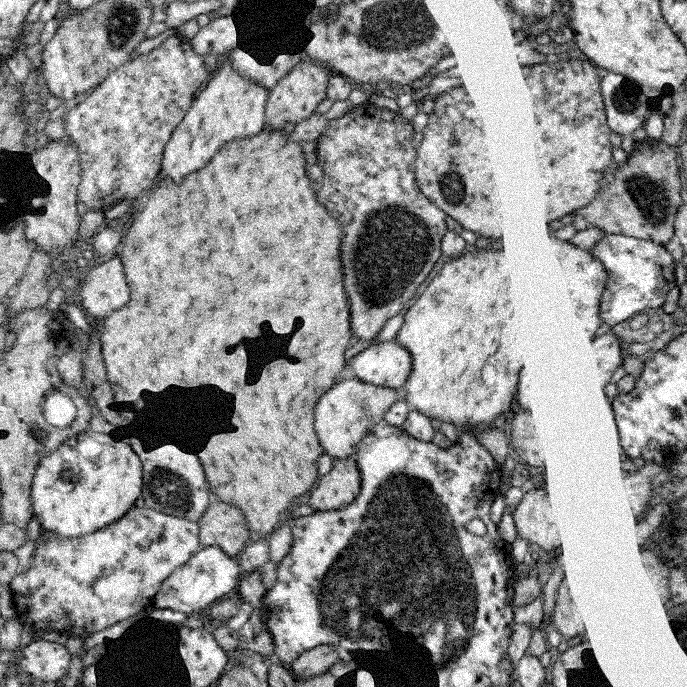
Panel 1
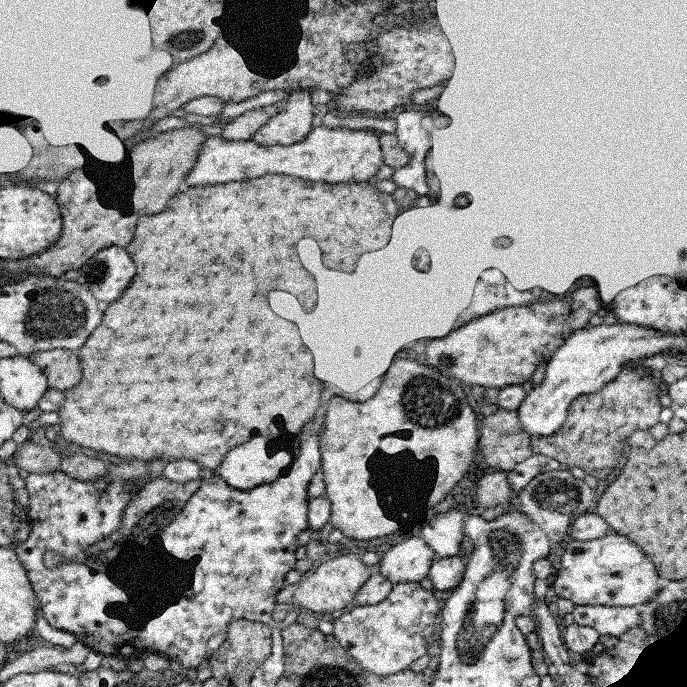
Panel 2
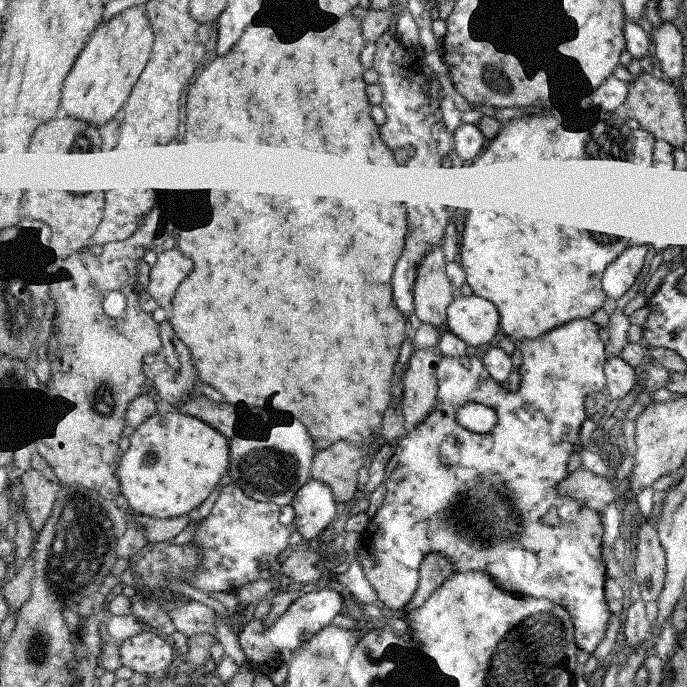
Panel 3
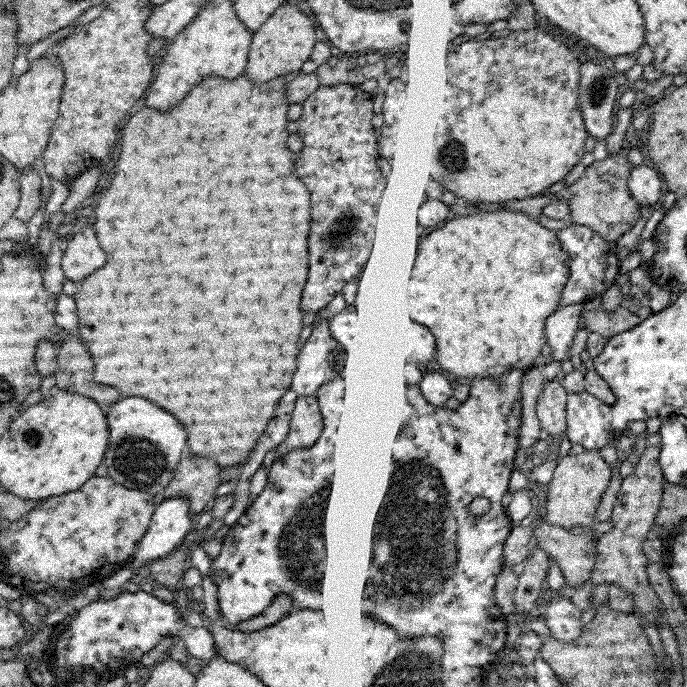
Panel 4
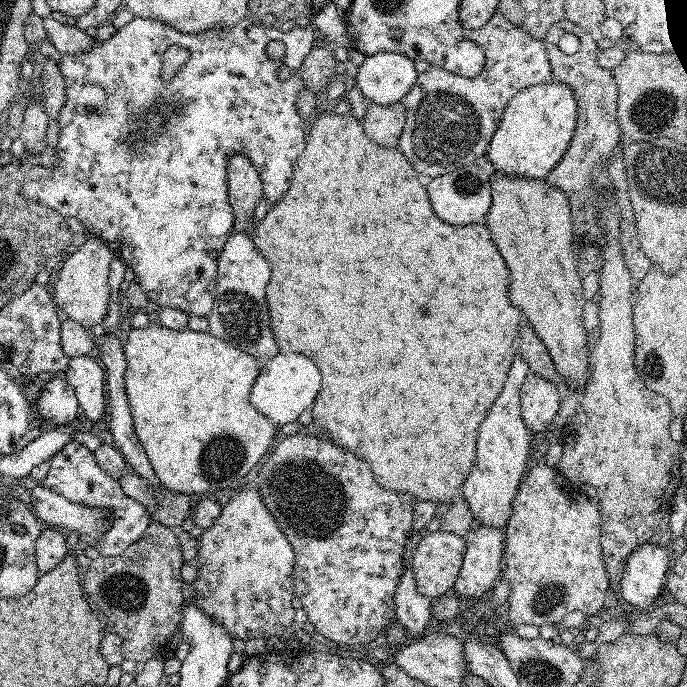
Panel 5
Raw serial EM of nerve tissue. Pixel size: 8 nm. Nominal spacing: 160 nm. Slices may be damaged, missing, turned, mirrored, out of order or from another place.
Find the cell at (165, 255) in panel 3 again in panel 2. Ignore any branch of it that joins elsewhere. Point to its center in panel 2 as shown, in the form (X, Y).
(291, 126)

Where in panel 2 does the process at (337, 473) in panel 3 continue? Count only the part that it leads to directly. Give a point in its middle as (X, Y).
(62, 369)

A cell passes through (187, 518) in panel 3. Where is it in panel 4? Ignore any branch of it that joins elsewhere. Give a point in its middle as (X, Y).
(10, 508)

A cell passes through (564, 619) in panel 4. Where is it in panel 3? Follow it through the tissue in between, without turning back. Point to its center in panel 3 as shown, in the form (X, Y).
(650, 563)

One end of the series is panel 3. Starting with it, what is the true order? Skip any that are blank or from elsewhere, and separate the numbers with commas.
3, 4, 1, 5, 2

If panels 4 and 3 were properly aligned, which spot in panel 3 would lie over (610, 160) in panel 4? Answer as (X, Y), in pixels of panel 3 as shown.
(640, 49)

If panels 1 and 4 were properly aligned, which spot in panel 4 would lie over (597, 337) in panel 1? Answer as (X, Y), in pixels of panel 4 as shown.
(544, 322)

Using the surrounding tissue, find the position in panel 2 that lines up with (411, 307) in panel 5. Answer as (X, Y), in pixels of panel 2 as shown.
(233, 284)

